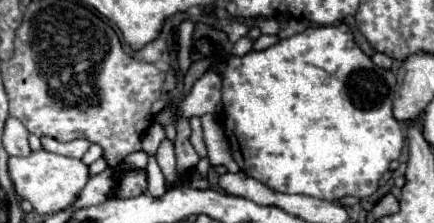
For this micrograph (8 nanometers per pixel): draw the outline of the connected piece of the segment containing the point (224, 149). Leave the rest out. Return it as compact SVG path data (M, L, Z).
M202 115L202 131L204 131L204 143L208 149L208 159L212 165L224 165L228 171L236 173L240 171L240 167L236 165L236 161L230 155L230 147L228 147L228 139L222 131L222 123L216 115Z

